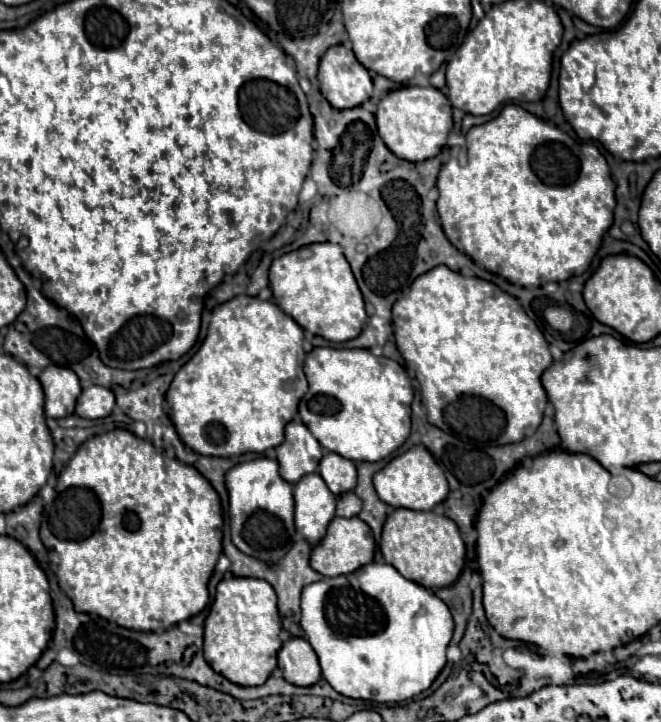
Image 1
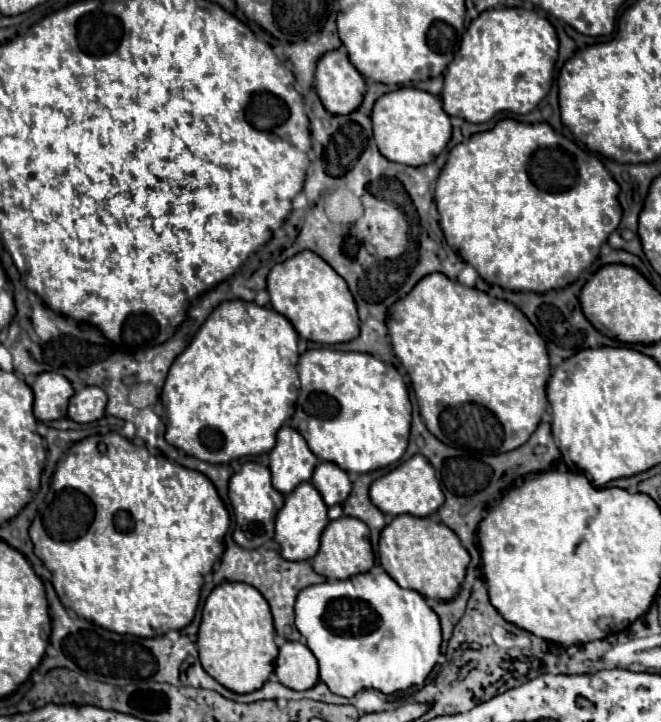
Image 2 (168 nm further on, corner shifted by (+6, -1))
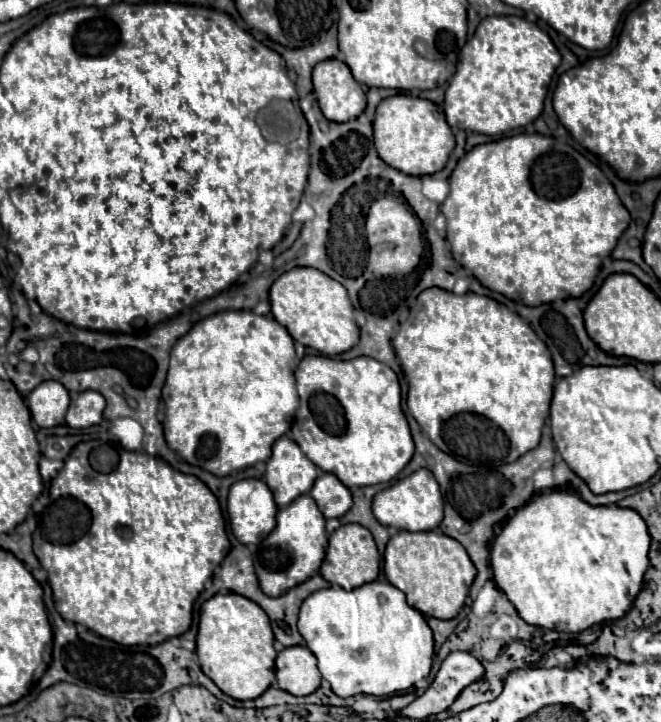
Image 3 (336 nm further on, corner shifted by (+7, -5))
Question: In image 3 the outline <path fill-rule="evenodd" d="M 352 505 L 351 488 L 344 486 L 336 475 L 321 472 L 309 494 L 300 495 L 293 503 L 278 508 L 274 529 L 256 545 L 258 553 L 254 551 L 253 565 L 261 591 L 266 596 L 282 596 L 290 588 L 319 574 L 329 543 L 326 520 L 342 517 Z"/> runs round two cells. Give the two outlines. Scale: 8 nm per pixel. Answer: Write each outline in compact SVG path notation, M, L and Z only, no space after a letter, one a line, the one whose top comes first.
M327 472L319 474L309 495L326 520L342 517L353 505L351 488L344 486L336 475Z
M309 494L300 495L286 507L278 508L274 529L266 539L256 545L253 565L257 572L261 591L266 596L282 596L290 588L305 583L311 576L319 574L326 558L329 533L325 529L326 519Z

